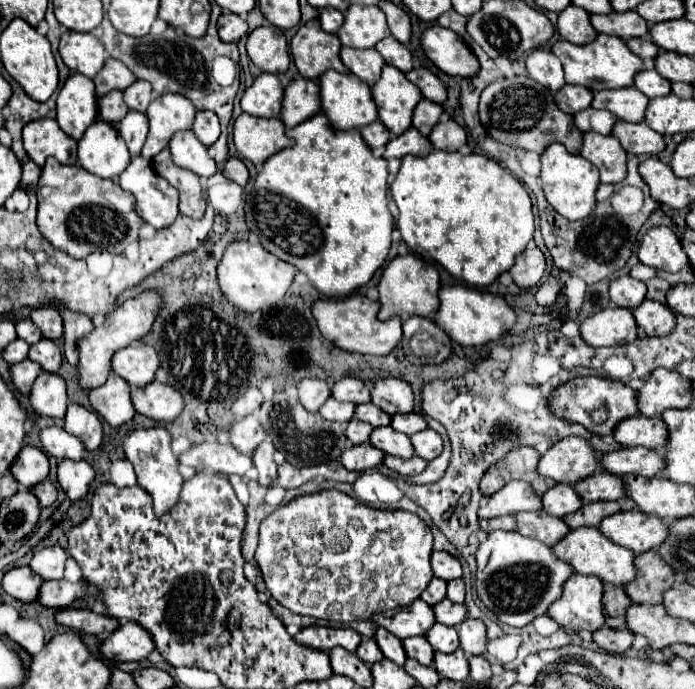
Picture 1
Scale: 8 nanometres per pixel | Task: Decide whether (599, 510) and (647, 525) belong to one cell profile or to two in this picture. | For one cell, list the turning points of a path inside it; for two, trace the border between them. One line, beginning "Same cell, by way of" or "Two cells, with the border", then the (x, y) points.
Two cells, with the border (599, 527), (603, 518), (618, 514), (619, 512), (632, 510), (635, 506)

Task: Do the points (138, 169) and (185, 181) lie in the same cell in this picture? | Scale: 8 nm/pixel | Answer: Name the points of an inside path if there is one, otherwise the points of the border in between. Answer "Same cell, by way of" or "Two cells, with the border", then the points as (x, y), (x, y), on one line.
Two cells, with the border (152, 159), (154, 171), (159, 176), (165, 178), (173, 188), (178, 190), (179, 212)

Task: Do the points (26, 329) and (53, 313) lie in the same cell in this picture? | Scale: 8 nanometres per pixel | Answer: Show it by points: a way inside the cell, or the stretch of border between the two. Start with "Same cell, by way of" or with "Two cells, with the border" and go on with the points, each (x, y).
Two cells, with the border (30, 318), (35, 323), (35, 326), (41, 329), (42, 335), (44, 337)

